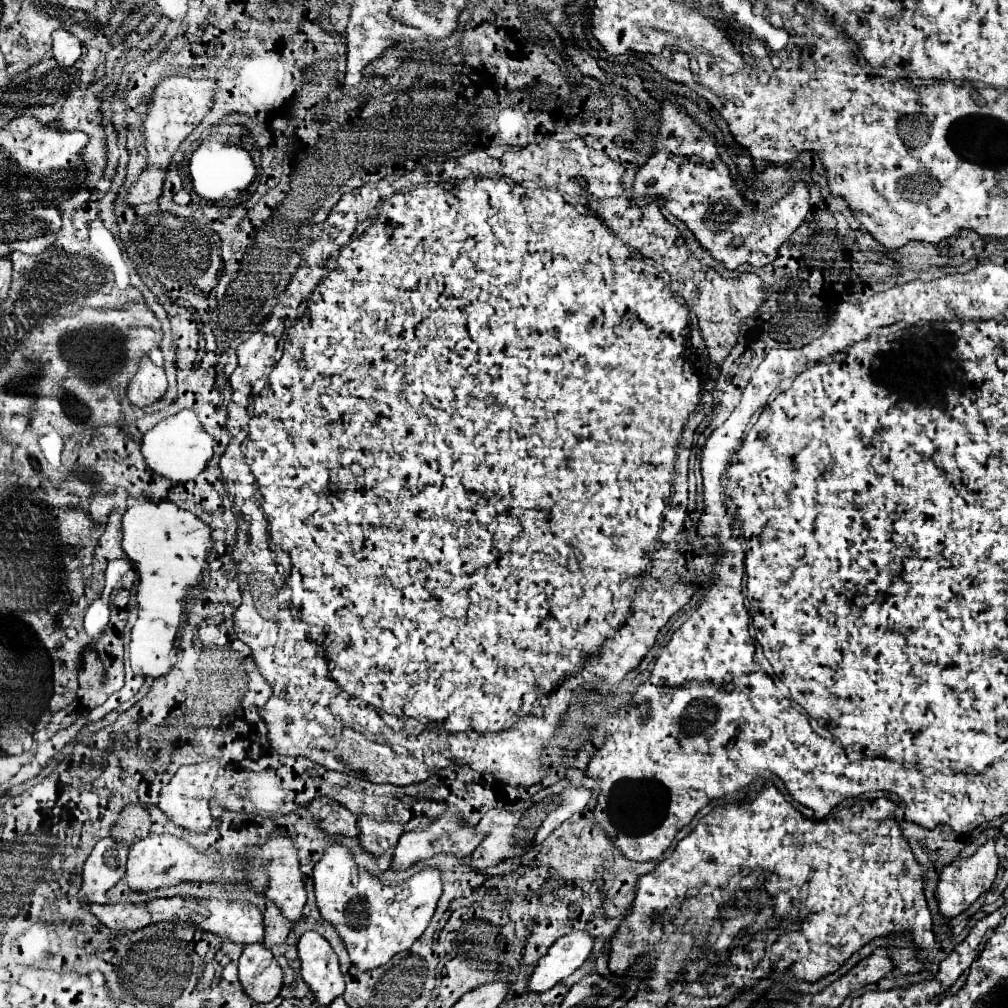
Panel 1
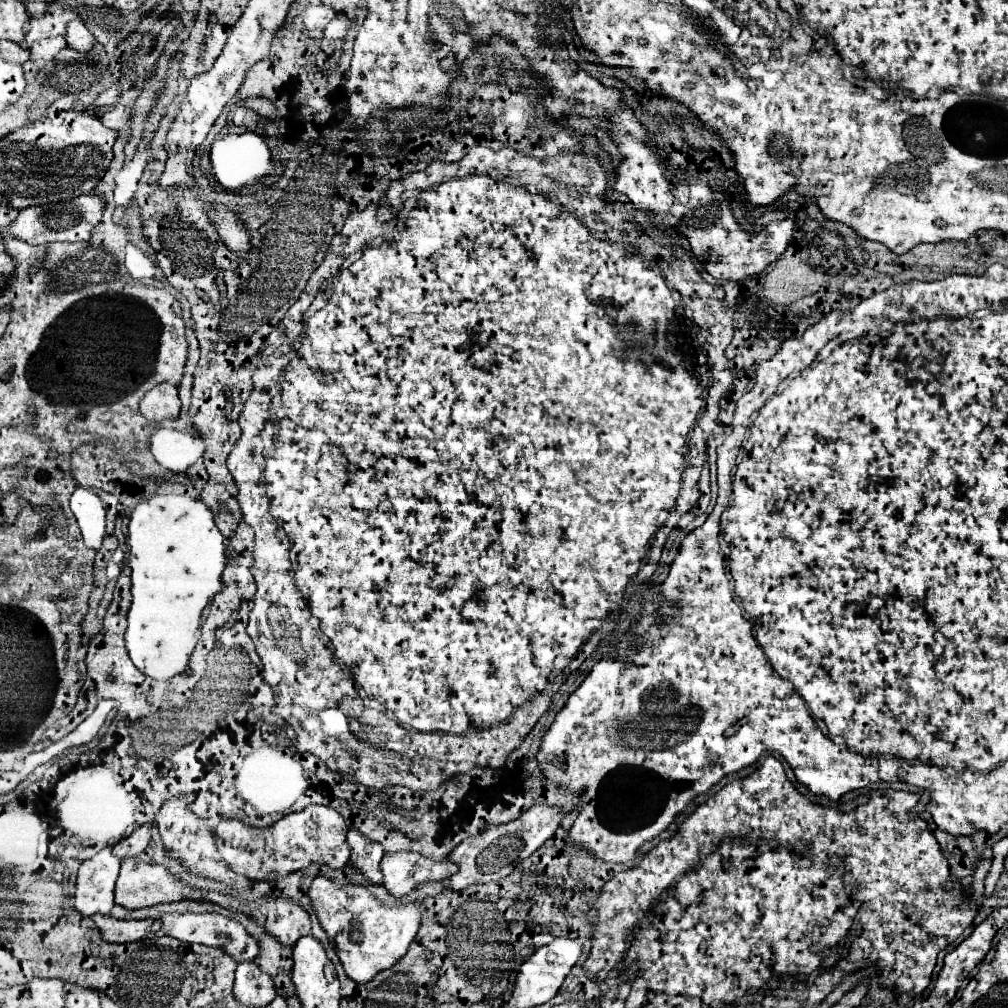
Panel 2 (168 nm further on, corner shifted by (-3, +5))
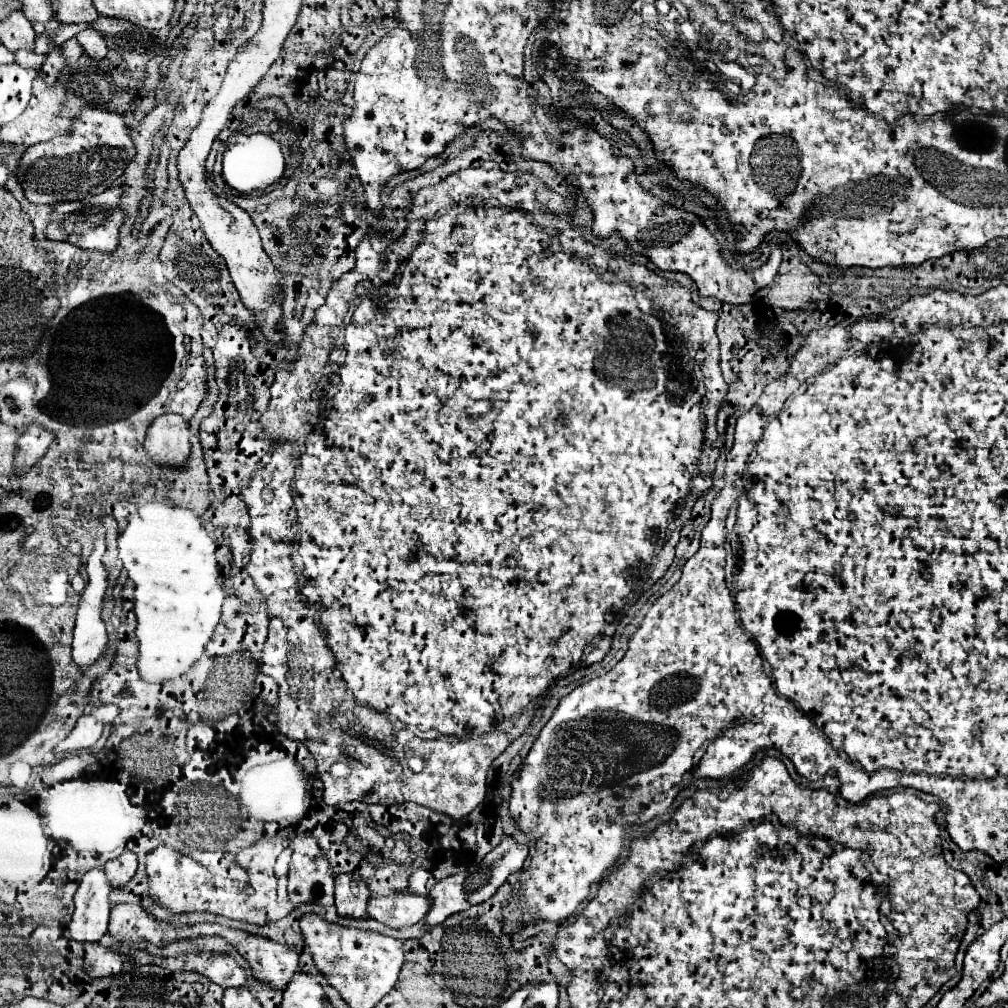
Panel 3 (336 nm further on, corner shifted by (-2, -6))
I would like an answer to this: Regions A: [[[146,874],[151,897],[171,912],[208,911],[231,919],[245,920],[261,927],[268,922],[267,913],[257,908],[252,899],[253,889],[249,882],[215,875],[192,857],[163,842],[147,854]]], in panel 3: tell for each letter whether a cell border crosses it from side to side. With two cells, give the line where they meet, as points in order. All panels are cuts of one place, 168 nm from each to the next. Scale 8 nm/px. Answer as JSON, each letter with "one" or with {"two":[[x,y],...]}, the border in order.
{"A":"one"}

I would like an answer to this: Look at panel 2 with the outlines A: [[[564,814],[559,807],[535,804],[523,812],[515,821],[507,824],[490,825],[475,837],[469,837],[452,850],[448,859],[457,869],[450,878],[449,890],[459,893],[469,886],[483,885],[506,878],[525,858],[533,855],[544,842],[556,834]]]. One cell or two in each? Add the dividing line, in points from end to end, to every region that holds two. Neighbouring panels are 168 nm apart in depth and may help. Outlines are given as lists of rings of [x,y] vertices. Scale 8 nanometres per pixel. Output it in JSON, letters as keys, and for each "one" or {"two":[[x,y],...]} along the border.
{"A":"one"}

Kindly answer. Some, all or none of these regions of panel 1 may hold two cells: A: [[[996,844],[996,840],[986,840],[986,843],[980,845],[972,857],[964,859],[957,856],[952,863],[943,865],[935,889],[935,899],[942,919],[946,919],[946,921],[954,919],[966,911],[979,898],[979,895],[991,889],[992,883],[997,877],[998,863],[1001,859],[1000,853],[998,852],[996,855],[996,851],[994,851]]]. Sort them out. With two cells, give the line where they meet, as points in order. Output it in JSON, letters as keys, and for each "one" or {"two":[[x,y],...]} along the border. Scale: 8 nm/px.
{"A":"one"}

